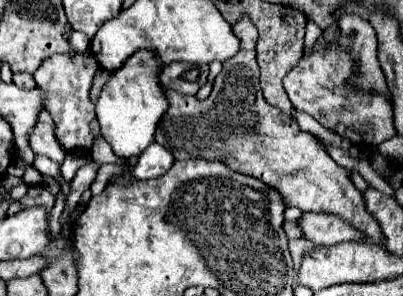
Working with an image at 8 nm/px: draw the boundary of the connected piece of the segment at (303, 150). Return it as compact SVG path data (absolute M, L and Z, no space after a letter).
M243 16L233 26L233 32L241 40L241 48L233 58L223 62L223 70L217 76L209 98L199 102L191 96L165 90L169 110L157 126L155 140L169 148L175 160L221 160L231 170L253 176L281 192L285 204L297 206L303 212L335 214L353 224L359 232L365 232L365 240L385 248L381 228L365 210L363 196L349 180L347 170L327 154L325 146L315 136L301 132L291 116L265 102L259 88L259 66L255 62L258 40L255 25Z

